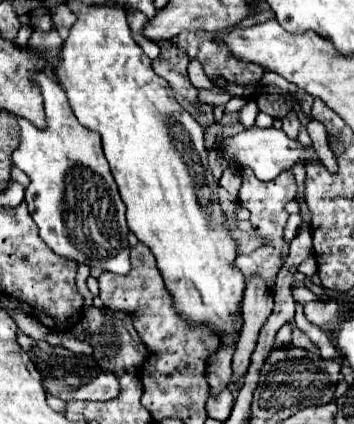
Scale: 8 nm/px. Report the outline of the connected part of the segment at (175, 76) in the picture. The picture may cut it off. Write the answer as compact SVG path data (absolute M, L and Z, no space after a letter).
M179 47L161 49L159 57L153 59L151 63L153 63L155 73L161 75L163 79L167 79L167 83L171 85L181 107L185 111L189 111L197 123L201 123L203 127L209 127L211 123L215 123L213 107L199 101L199 91L191 85L191 81L187 77L189 57L185 55L185 51L181 51Z

